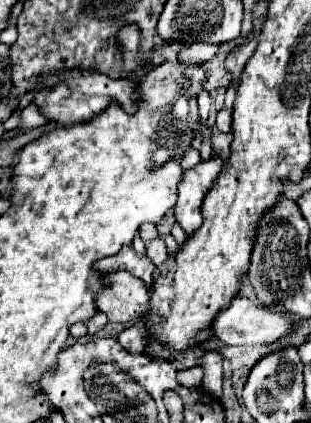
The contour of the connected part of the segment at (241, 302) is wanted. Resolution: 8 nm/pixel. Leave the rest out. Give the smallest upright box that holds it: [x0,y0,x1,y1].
[211,297,291,345]

